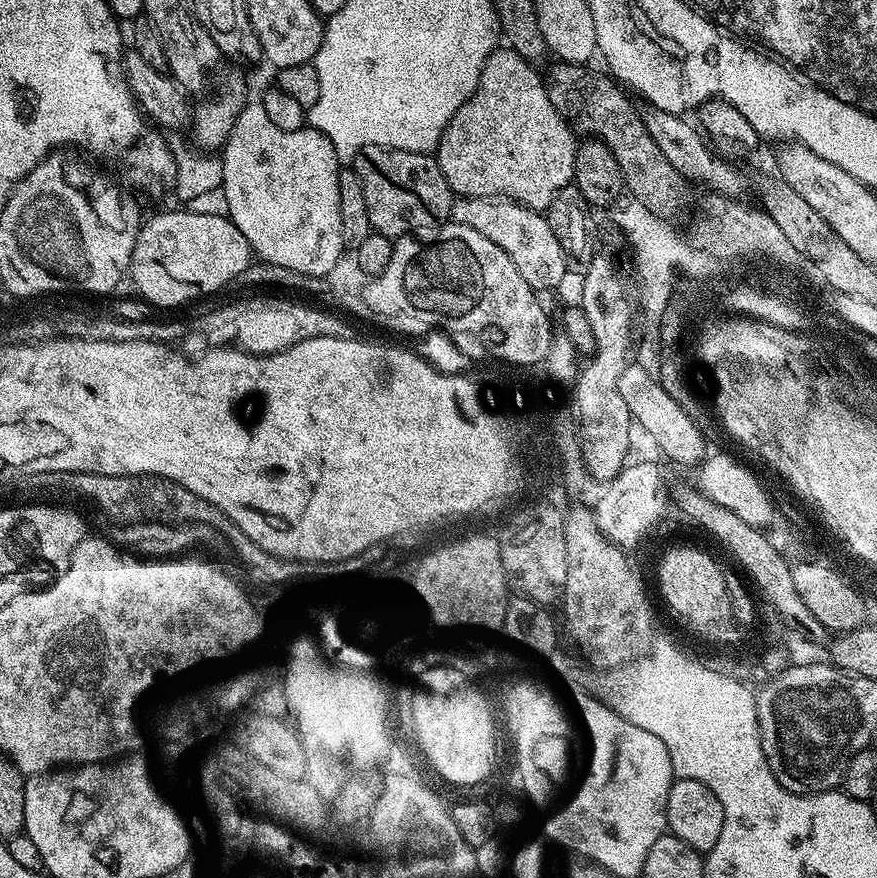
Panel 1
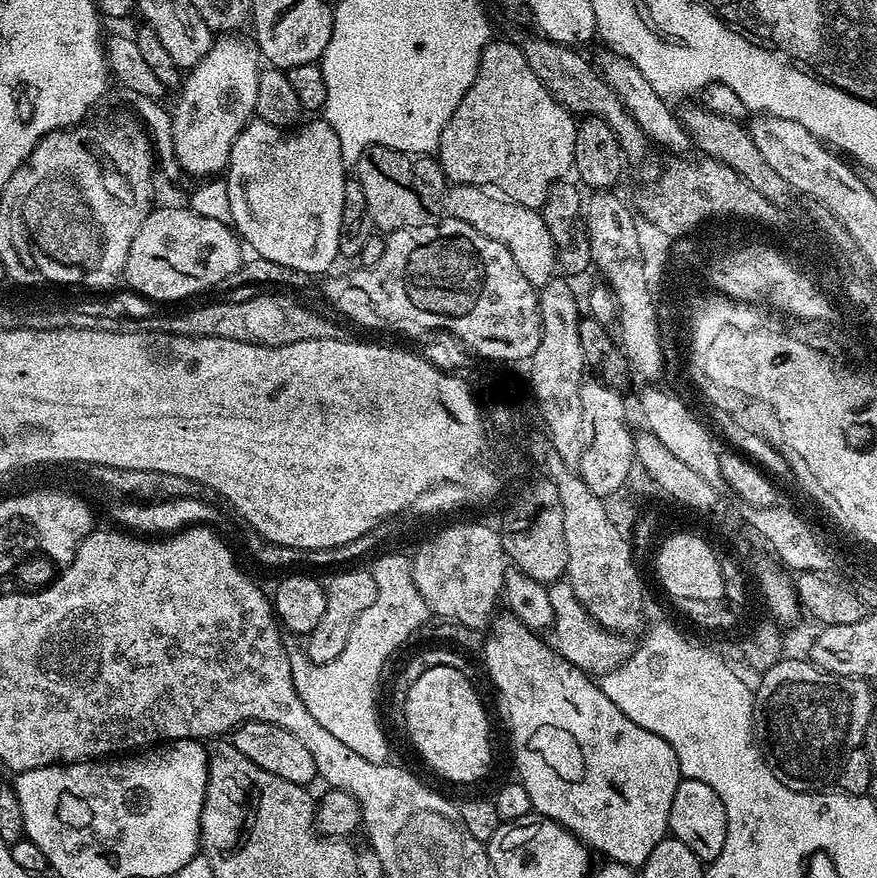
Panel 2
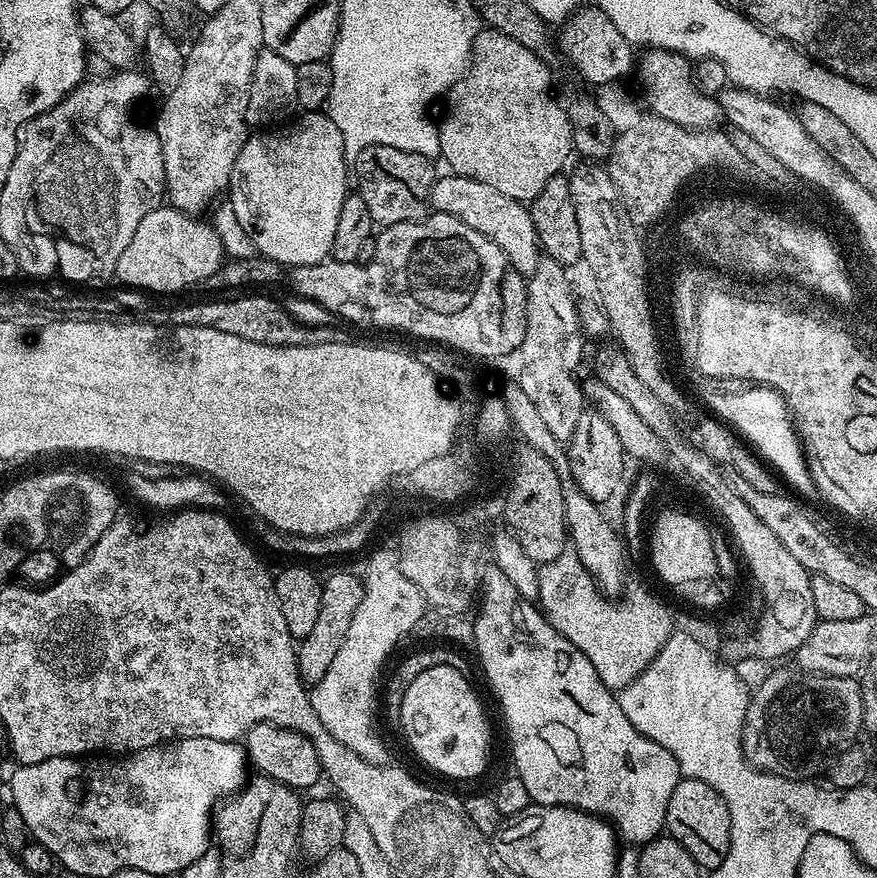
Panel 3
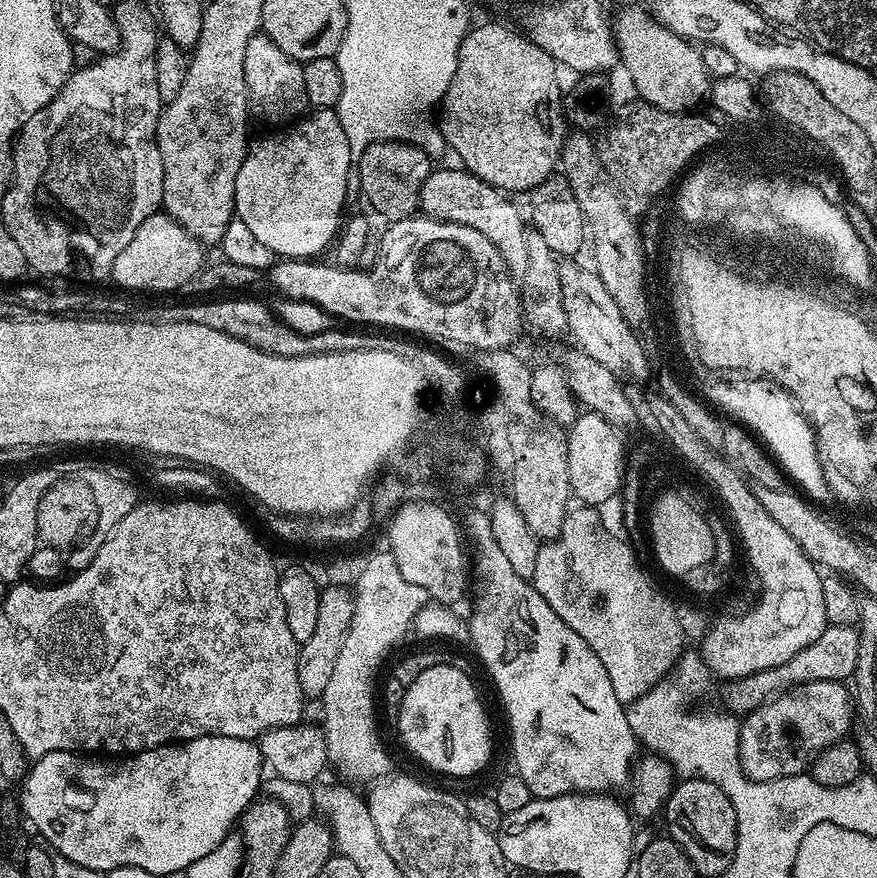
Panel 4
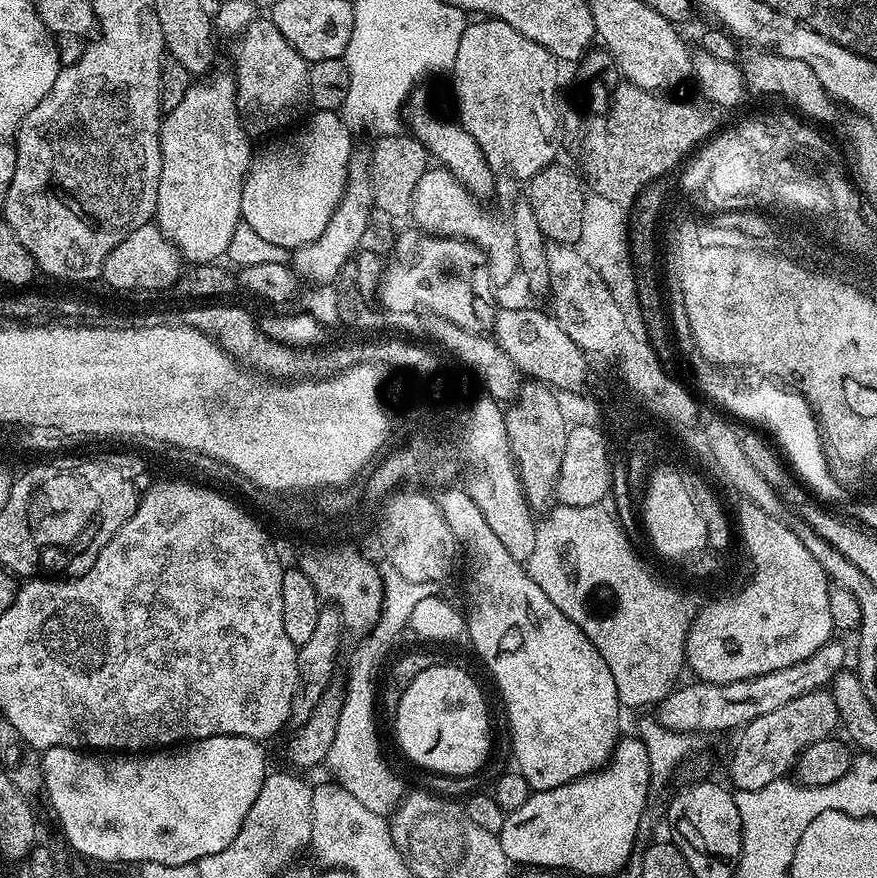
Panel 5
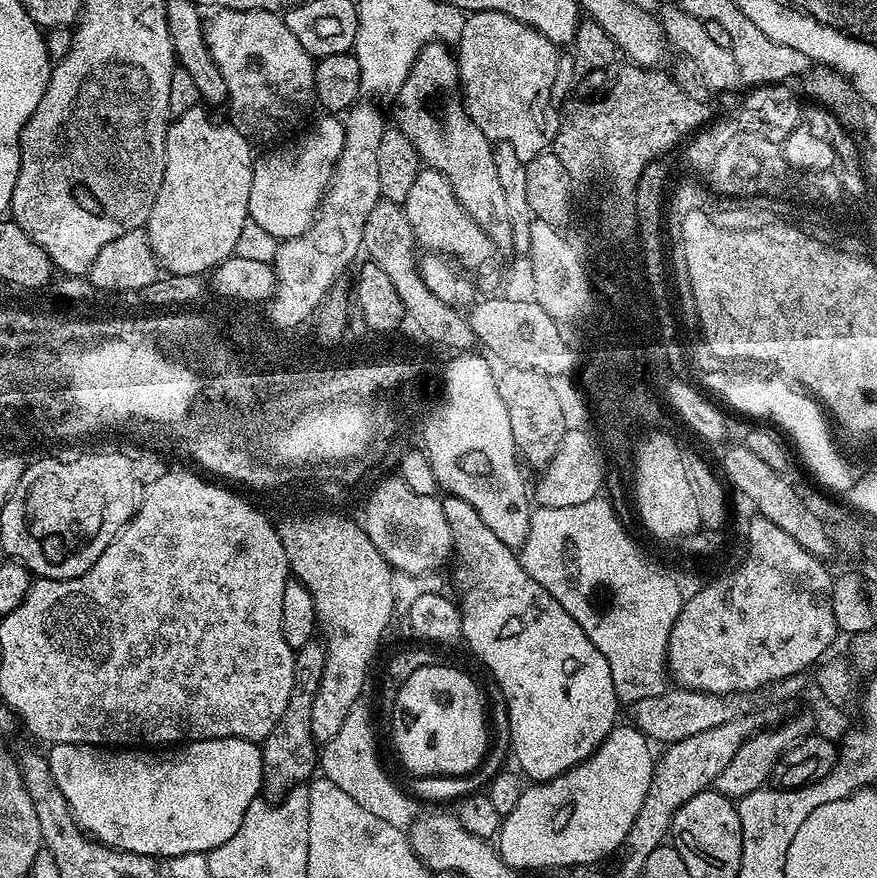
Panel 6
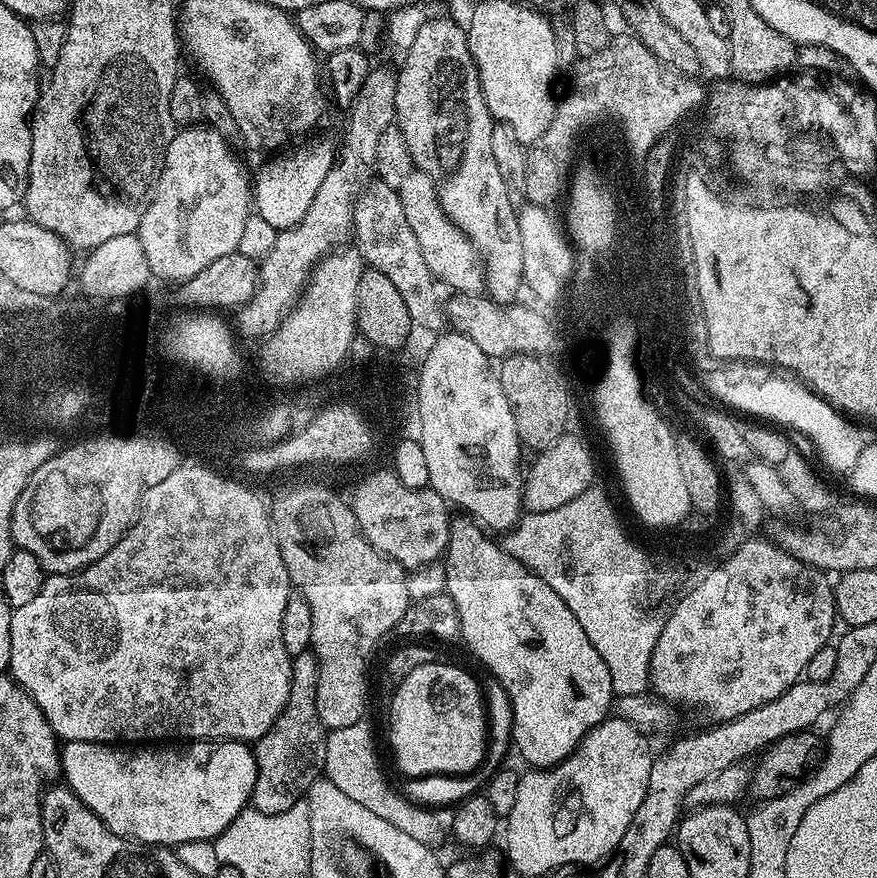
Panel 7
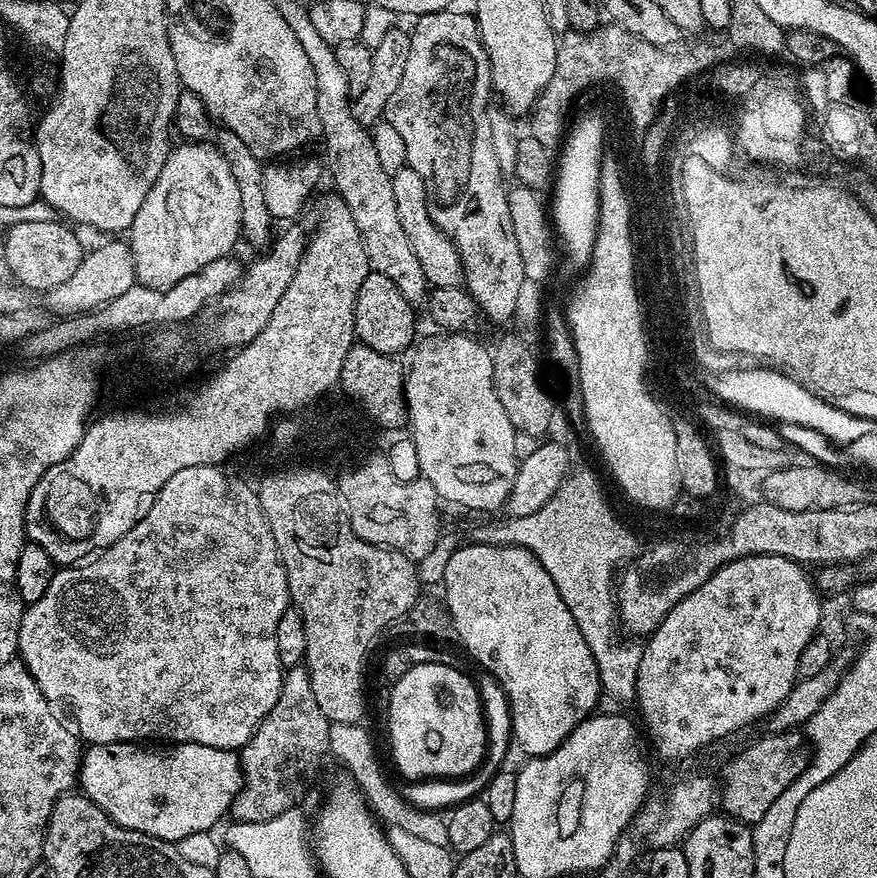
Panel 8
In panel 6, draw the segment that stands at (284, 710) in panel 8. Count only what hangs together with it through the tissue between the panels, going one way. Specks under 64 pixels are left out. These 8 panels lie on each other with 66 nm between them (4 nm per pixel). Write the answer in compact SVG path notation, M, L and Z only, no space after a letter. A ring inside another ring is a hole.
M313 638L296 653L296 681L294 690L288 699L286 710L262 742L264 753L264 787L263 791L272 798L283 798L292 788L303 785L313 779L318 768L318 745L310 730L312 703L318 694L322 682L322 670L326 670L326 650L319 639Z

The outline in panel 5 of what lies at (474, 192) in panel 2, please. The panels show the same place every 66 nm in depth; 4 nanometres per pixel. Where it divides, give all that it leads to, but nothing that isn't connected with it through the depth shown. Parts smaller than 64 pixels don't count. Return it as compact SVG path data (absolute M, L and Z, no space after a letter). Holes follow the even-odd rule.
M429 166L418 178L418 186L414 186L411 219L416 219L415 227L432 236L453 236L456 240L468 240L477 244L488 260L488 269L492 272L493 285L504 284L512 275L517 275L515 238L507 219L499 220L492 212L483 208L481 201L472 195L472 191L454 174L450 174L443 166Z

